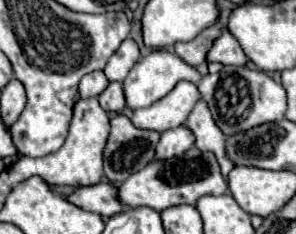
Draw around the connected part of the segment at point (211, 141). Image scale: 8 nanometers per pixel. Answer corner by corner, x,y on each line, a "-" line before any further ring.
200,99
188,121
186,121
186,127
196,135
196,147
200,147
202,151
212,151
216,153
218,157
218,163
220,163
220,169
222,169
222,175
228,177
228,171
234,167
234,163
224,155
224,133
218,129
216,121
212,119
212,113
206,105
204,99

